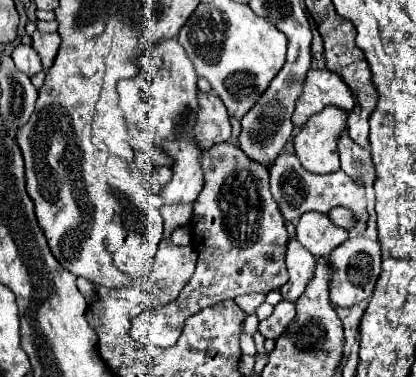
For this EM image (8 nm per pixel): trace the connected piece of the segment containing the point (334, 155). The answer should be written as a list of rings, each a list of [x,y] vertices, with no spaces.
[[[324,107],[320,115],[312,115],[294,137],[294,153],[302,167],[312,173],[334,173],[340,169],[336,141],[346,129],[346,113],[336,107]]]

